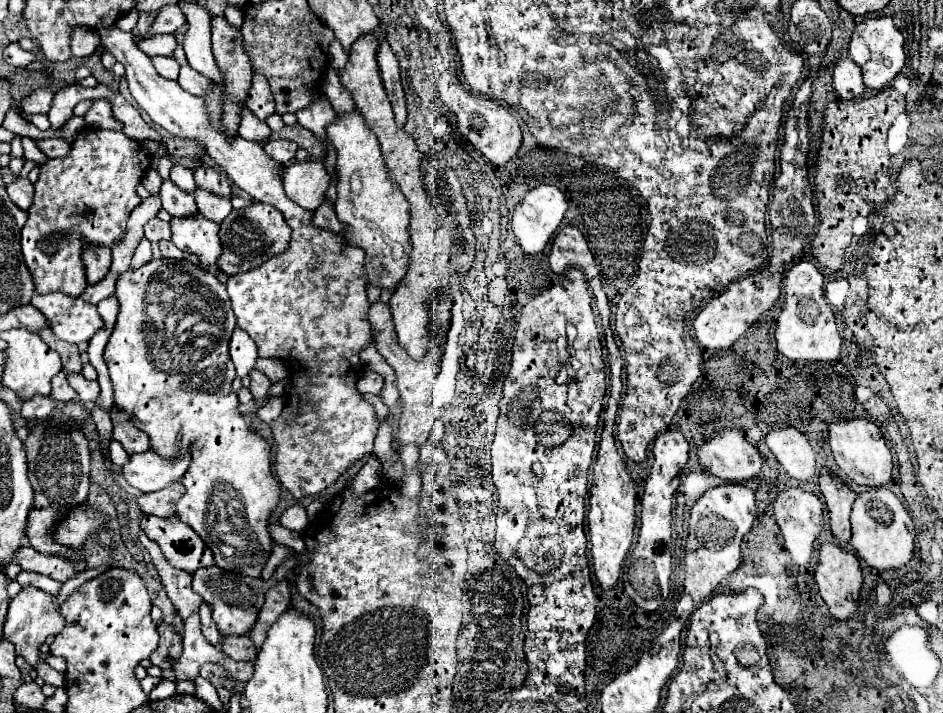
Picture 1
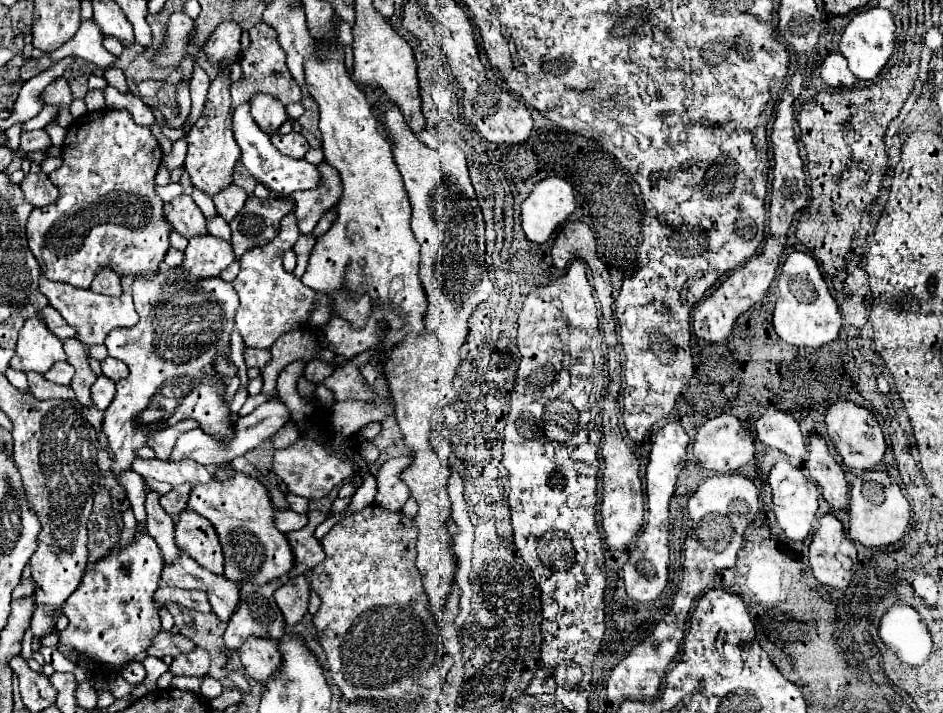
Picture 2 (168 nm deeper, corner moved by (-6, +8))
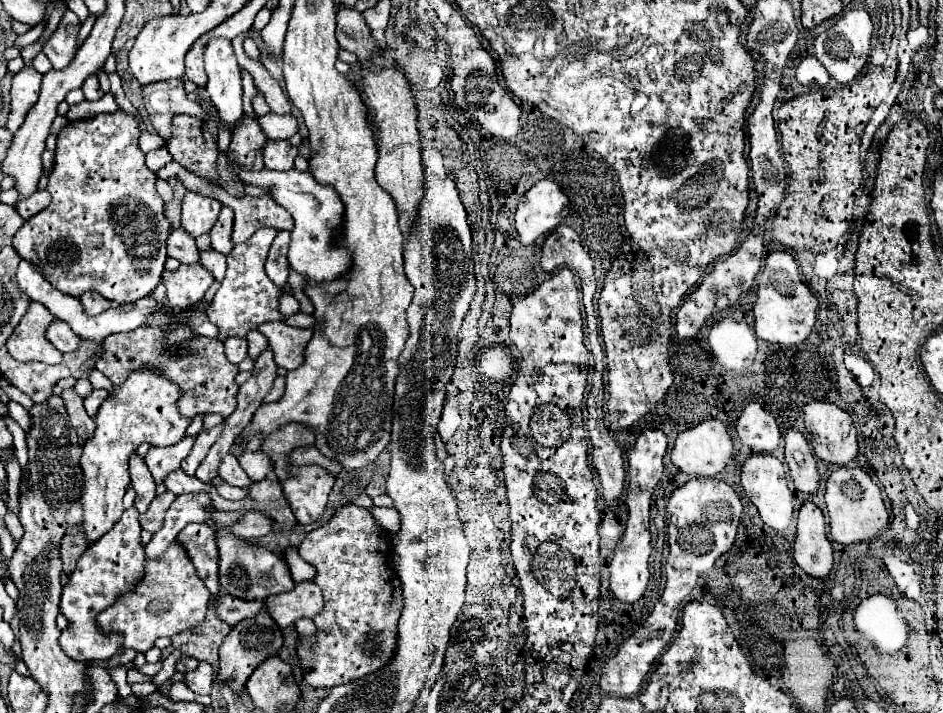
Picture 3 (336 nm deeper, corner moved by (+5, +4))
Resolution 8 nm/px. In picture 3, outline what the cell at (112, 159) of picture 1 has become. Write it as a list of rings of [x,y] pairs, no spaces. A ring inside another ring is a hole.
[[[123,110],[69,122],[57,134],[55,164],[47,186],[51,204],[21,226],[13,238],[13,246],[21,258],[37,264],[43,276],[69,296],[79,298],[91,290],[111,302],[133,304],[149,296],[161,280],[171,224],[163,214],[163,200],[155,190],[157,176],[145,166],[145,154],[139,150],[139,134],[137,118]]]

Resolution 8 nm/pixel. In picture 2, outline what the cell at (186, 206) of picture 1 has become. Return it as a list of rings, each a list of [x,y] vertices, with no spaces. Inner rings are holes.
[[[180,194],[180,196],[172,198],[168,206],[170,206],[170,210],[166,214],[166,220],[182,236],[192,238],[196,234],[204,234],[206,232],[206,218],[204,218],[202,210],[196,206],[196,202],[192,200],[192,196]]]

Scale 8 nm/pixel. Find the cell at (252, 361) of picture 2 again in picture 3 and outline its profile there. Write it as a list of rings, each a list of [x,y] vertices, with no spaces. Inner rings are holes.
[[[237,336],[225,340],[225,354],[233,364],[241,364],[247,358],[247,340],[239,340]]]

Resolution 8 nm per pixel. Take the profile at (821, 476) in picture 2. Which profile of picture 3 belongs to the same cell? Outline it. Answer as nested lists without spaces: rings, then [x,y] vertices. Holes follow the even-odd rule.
[[[789,428],[785,434],[785,466],[789,468],[795,488],[803,494],[815,494],[819,488],[817,460],[801,432]]]

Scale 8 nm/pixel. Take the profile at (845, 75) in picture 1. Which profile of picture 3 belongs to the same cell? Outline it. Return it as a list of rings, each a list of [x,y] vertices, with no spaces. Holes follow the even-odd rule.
[[[807,56],[801,60],[795,78],[807,88],[825,88],[829,84],[829,76],[819,60],[815,60],[815,56]]]

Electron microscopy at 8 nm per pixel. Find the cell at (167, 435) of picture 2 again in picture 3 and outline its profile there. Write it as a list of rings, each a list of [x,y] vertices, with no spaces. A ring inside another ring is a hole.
[[[183,438],[175,446],[167,446],[167,448],[151,446],[149,448],[149,452],[145,454],[145,464],[151,470],[157,484],[161,484],[165,480],[165,476],[169,476],[171,472],[175,472],[181,466],[181,460],[189,454],[193,440],[195,438]]]

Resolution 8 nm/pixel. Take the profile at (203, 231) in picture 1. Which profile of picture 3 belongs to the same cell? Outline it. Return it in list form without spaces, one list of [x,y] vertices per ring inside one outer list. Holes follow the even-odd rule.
[[[181,264],[177,272],[163,272],[163,284],[167,288],[167,306],[187,310],[203,300],[203,294],[213,284],[213,274],[203,264]]]

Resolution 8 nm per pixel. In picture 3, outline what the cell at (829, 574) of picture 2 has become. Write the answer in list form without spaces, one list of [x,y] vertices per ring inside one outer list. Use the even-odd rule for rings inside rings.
[[[805,500],[797,514],[797,534],[793,540],[793,556],[801,570],[809,576],[825,578],[833,566],[833,548],[827,540],[827,524],[821,510]]]

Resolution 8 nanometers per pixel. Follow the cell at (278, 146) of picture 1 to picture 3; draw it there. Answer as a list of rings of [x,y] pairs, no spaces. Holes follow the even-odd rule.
[[[267,140],[263,146],[263,164],[269,170],[291,170],[297,154],[297,148],[287,140]]]

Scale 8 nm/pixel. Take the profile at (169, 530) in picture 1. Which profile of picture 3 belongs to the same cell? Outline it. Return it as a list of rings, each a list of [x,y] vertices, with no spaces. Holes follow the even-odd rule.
[[[187,524],[179,534],[179,542],[187,548],[187,556],[197,568],[199,578],[211,592],[211,598],[219,594],[219,554],[215,530],[209,524]]]

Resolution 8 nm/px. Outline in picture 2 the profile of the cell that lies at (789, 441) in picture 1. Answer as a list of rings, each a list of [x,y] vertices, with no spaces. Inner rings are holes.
[[[770,408],[766,414],[762,414],[756,422],[756,434],[760,442],[778,448],[794,460],[806,460],[808,456],[806,440],[800,432],[798,422],[780,410]]]

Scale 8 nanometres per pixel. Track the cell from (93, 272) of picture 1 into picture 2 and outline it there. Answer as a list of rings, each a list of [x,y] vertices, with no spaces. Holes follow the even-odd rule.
[[[104,268],[102,272],[98,272],[98,276],[94,278],[90,290],[98,292],[98,294],[108,294],[108,296],[118,296],[122,294],[122,286],[120,286],[120,276],[110,272],[110,268]]]

